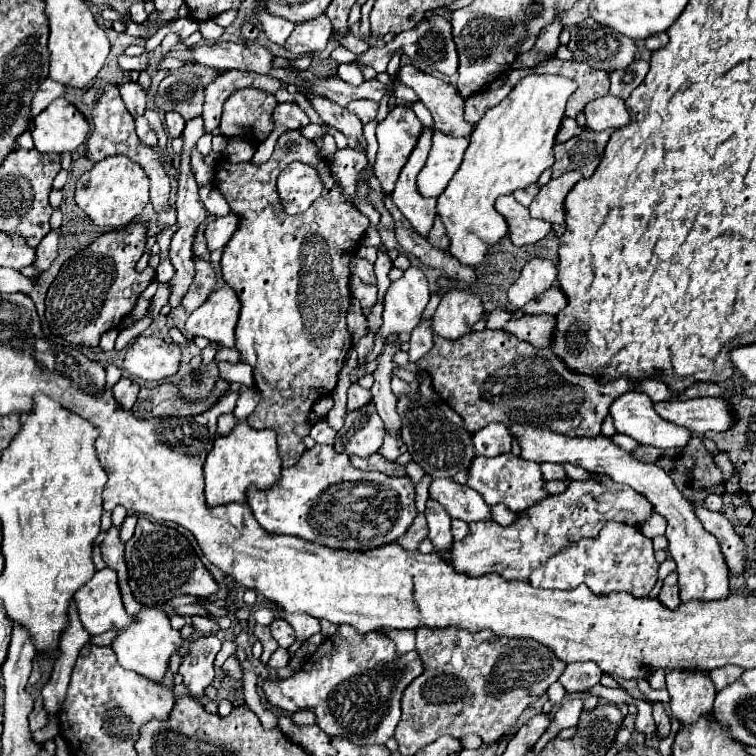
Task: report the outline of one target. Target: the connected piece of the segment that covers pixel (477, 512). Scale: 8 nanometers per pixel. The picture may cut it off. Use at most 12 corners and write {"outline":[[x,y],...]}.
{"outline":[[433,479],[429,495],[465,523],[491,521],[475,489]]}

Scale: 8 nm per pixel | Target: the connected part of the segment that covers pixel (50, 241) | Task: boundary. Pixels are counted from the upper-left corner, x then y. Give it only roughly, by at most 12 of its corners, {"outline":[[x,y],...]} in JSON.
{"outline":[[51,231],[37,247],[33,267],[47,271],[57,255],[59,231]]}

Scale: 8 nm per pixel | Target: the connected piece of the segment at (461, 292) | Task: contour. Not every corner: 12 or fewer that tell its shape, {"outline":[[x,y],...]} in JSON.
{"outline":[[453,283],[433,315],[433,333],[459,339],[483,317],[481,299]]}

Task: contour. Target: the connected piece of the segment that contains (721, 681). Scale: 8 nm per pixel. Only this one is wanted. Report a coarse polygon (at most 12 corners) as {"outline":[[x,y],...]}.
{"outline":[[727,665],[713,669],[715,689],[731,685],[745,669]]}

